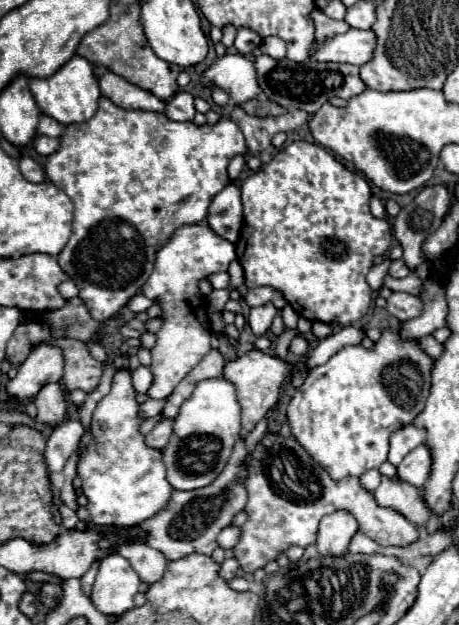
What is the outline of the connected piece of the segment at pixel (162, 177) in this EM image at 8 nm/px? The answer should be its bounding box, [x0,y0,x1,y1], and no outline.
[45,96,247,320]

